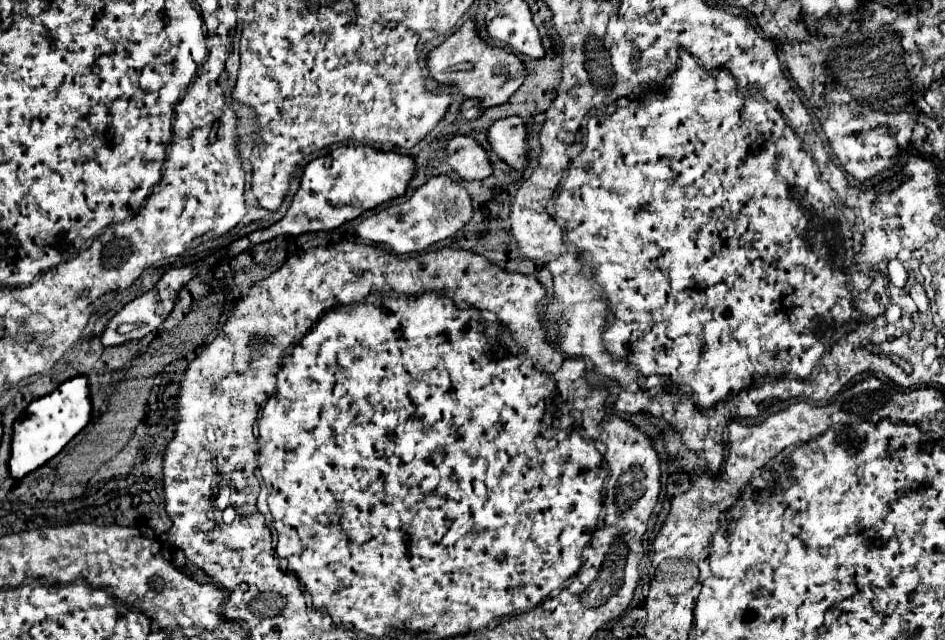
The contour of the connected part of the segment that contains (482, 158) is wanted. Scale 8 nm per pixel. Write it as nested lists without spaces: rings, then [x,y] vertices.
[[[454,137],[446,147],[446,161],[464,181],[486,179],[492,173],[486,151],[472,137]]]

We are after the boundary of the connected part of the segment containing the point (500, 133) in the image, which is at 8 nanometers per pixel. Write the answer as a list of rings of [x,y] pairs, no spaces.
[[[504,117],[494,121],[488,131],[488,143],[492,151],[510,167],[520,169],[526,165],[526,125],[520,117]]]

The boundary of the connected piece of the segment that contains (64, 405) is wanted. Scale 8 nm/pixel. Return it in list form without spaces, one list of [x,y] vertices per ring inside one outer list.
[[[84,375],[72,377],[64,381],[56,391],[34,399],[14,423],[12,451],[8,461],[10,477],[22,479],[30,471],[42,467],[54,455],[58,455],[64,449],[64,445],[86,427],[86,423],[90,421],[90,411],[92,403],[88,397],[88,381]]]

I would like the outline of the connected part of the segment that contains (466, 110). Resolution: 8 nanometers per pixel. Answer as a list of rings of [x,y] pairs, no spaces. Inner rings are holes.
[[[466,99],[466,101],[462,103],[462,107],[460,107],[460,115],[462,115],[464,119],[468,119],[468,121],[478,119],[480,113],[482,113],[482,109],[478,107],[478,101],[472,101],[472,99]]]

